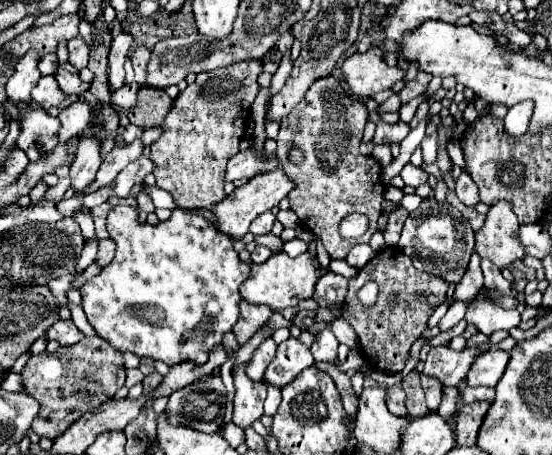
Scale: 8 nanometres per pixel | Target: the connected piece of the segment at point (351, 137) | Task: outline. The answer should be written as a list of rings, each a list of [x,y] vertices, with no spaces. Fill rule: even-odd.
[[[333,76],[323,80],[315,80],[315,84],[307,90],[305,100],[281,122],[281,130],[277,136],[277,160],[285,170],[295,188],[289,192],[291,210],[299,216],[299,222],[317,234],[329,252],[331,258],[345,260],[351,246],[347,240],[341,240],[337,226],[339,222],[353,212],[365,214],[369,218],[369,228],[363,236],[359,236],[353,244],[369,242],[369,238],[377,232],[377,218],[383,214],[381,202],[383,184],[381,184],[381,164],[375,156],[365,156],[359,152],[361,136],[369,112],[363,102],[345,94],[339,82]],[[291,146],[299,146],[305,152],[305,162],[293,166],[285,160],[285,152]]]

